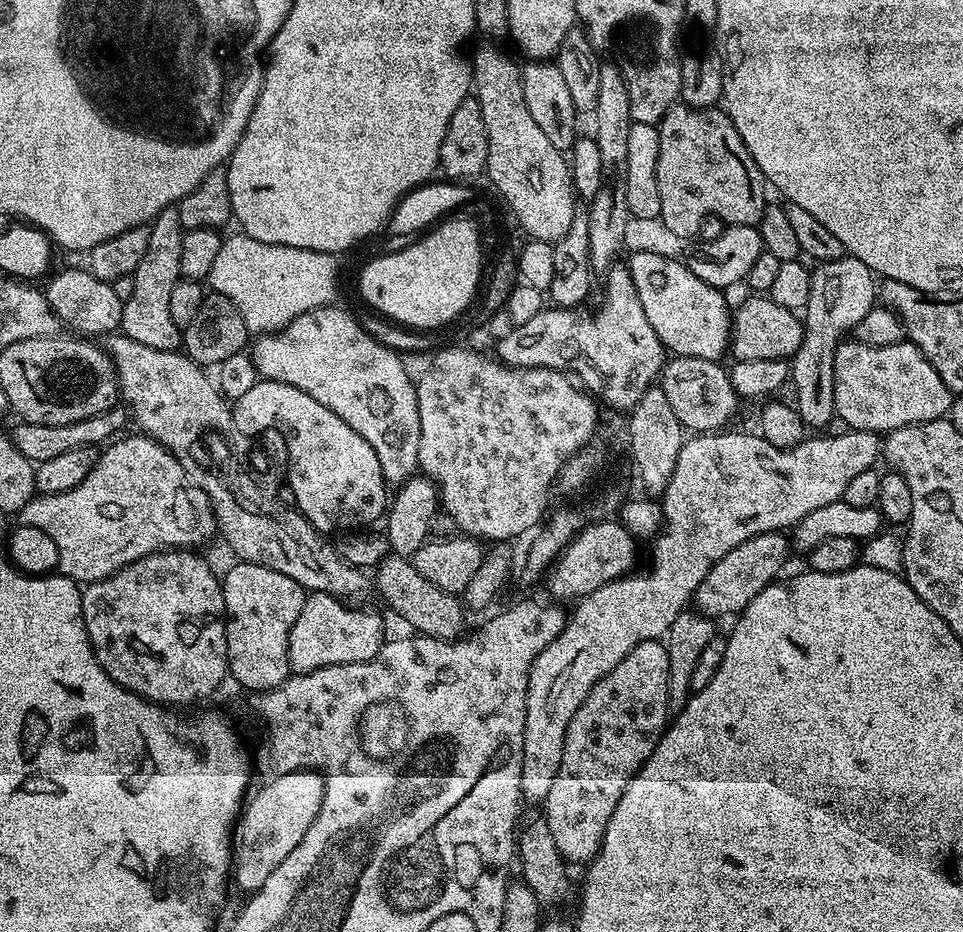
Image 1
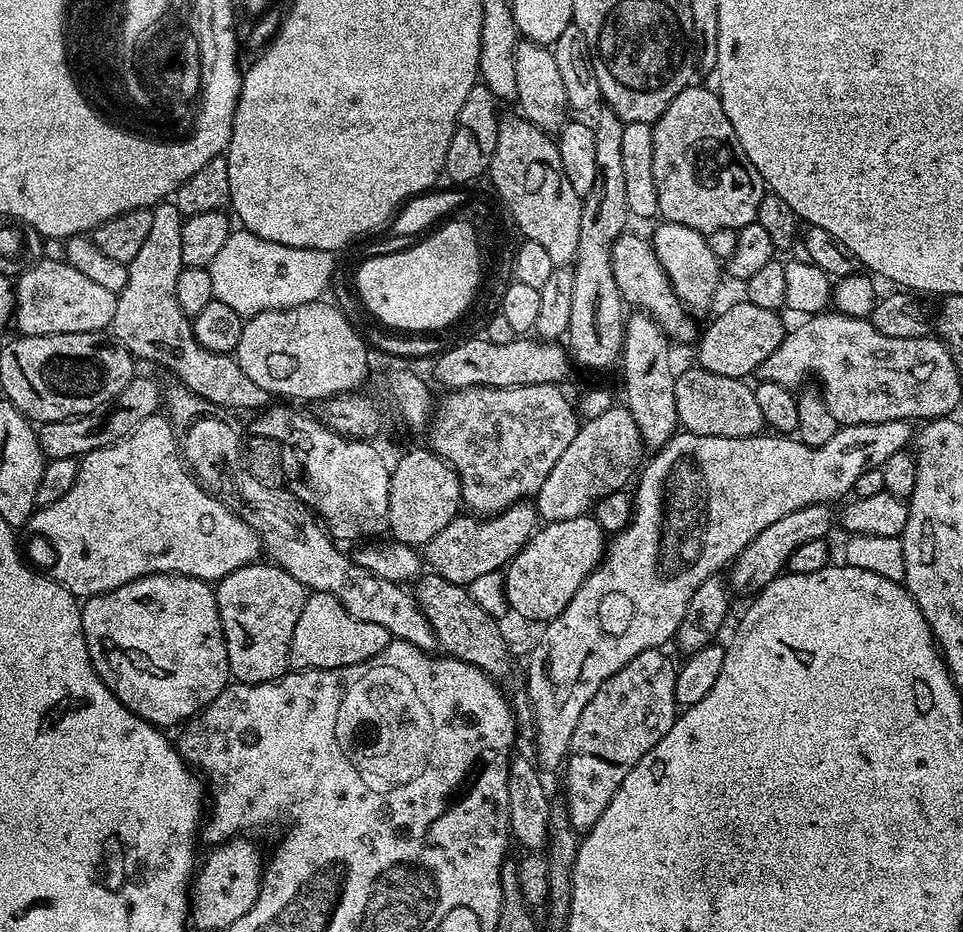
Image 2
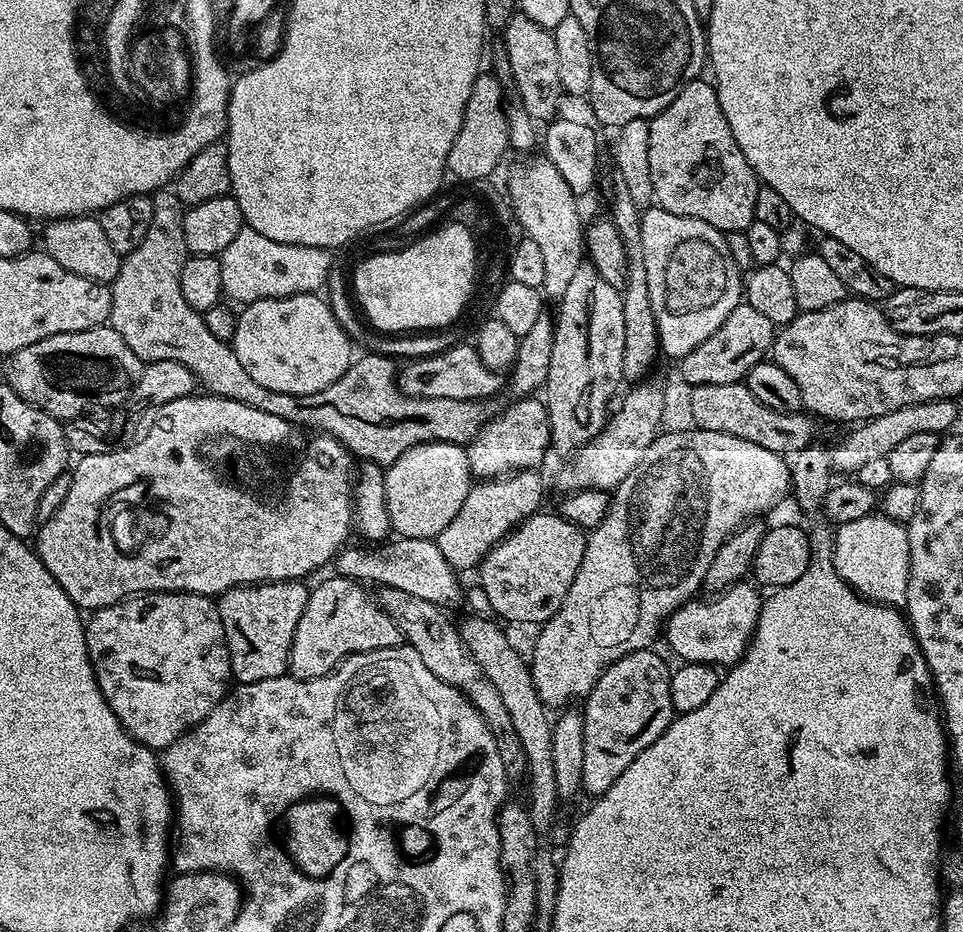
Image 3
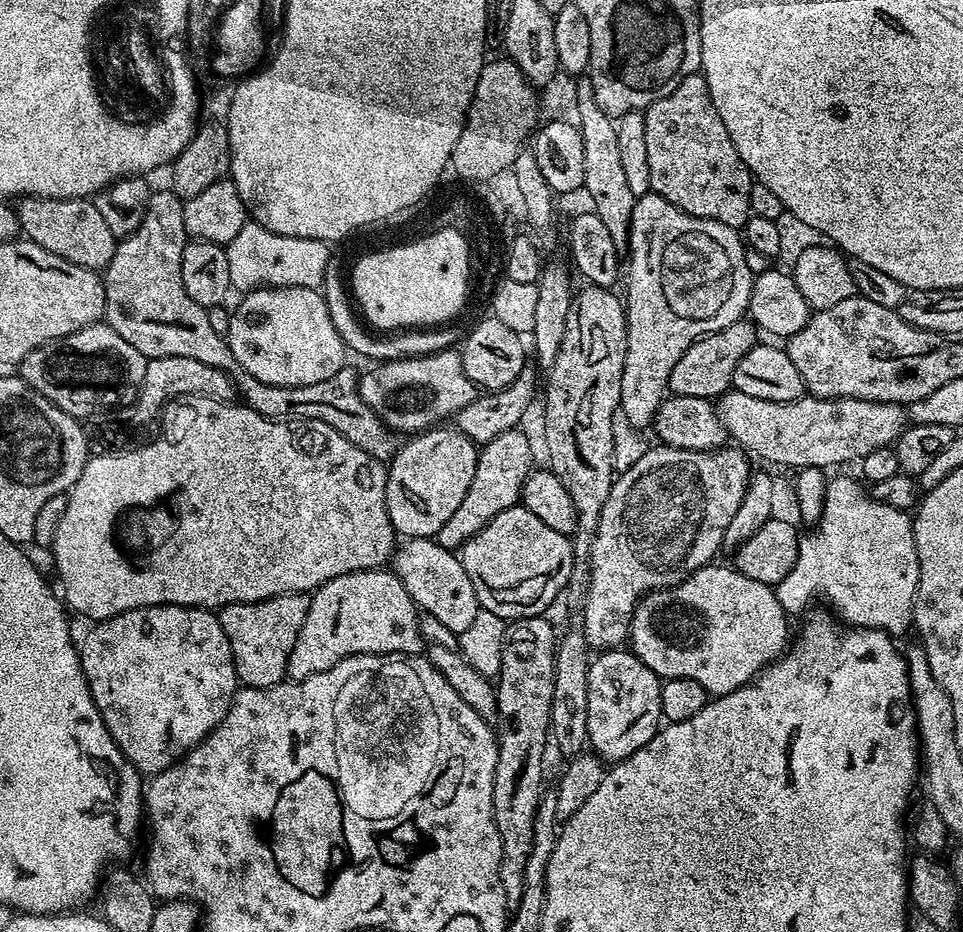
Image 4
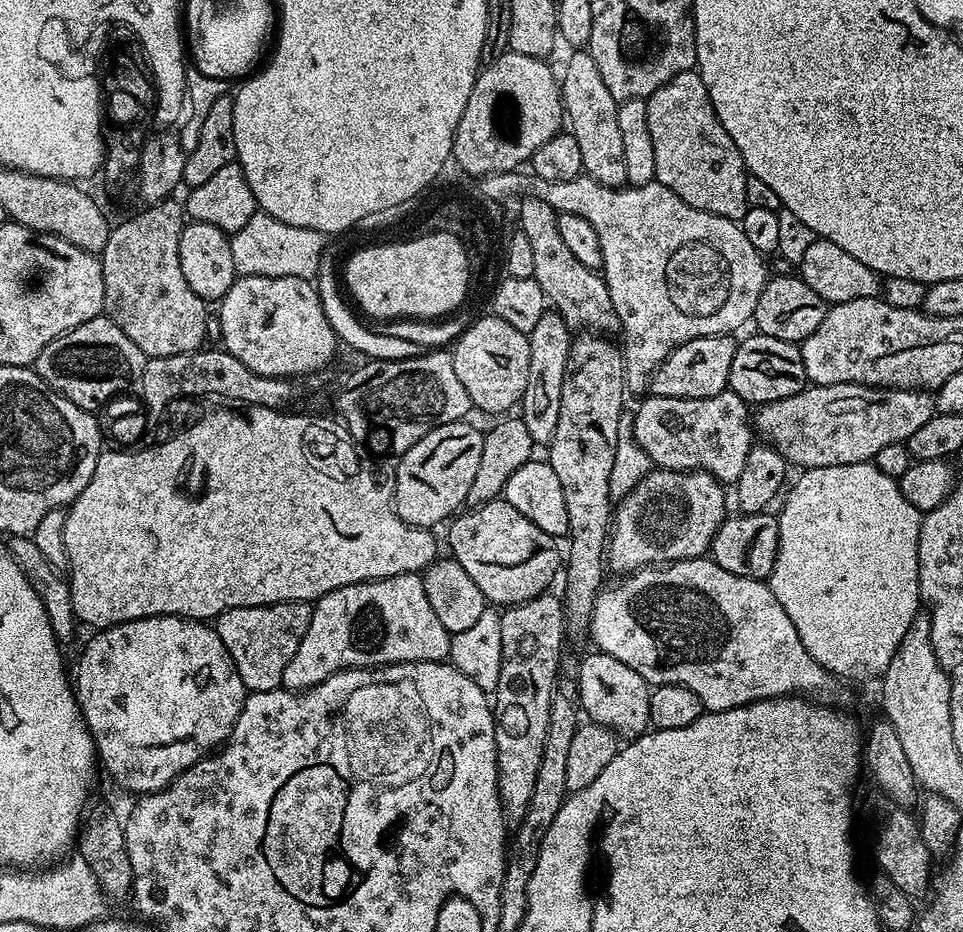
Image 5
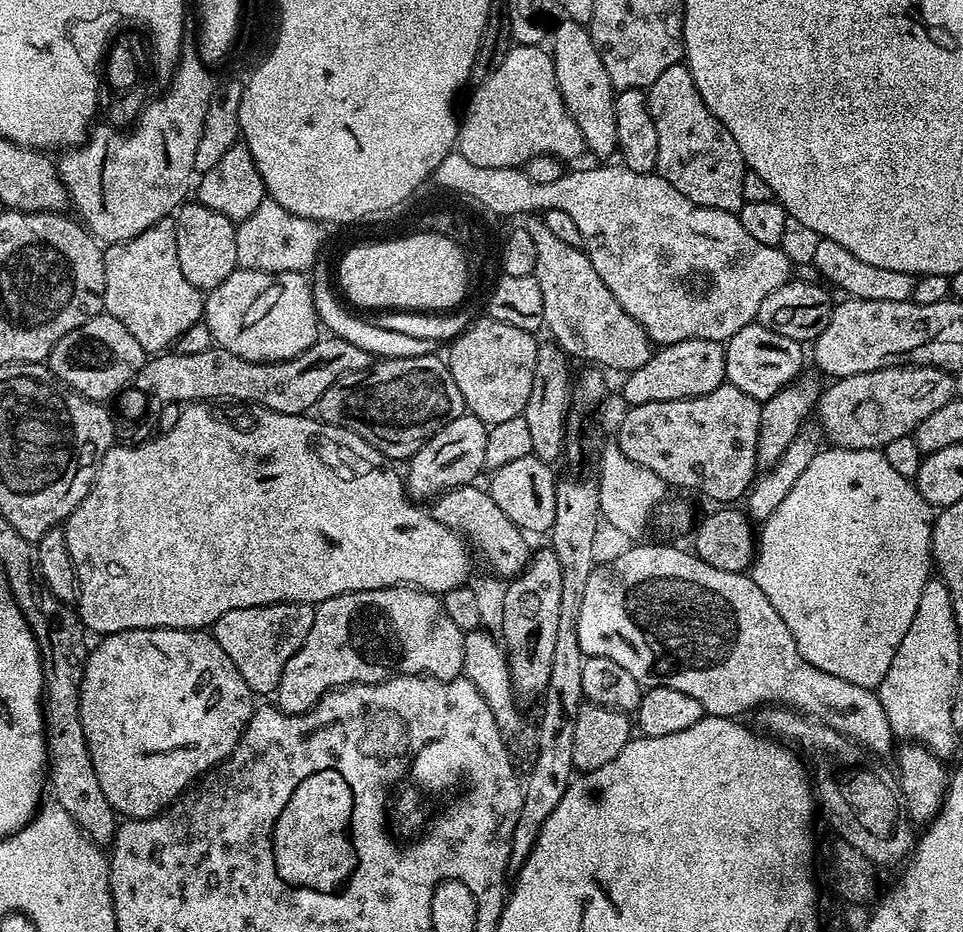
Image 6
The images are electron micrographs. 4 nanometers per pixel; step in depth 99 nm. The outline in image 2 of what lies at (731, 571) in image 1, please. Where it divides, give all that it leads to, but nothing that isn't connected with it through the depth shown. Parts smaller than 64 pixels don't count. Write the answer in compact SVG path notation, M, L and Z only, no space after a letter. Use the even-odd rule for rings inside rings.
M808 504L804 508L794 510L794 514L786 514L786 518L778 518L778 522L770 522L770 526L752 539L732 561L732 573L727 573L726 576L731 591L755 594L777 579L785 571L790 554L795 548L802 546L802 542L822 540L829 535L827 532L832 528L832 520L834 524L832 510L832 504Z

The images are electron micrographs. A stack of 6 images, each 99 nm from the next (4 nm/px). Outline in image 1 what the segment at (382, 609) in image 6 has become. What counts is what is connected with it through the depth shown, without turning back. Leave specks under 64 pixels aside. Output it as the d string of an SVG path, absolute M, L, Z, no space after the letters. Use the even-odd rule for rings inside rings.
M314 592L305 599L302 614L298 614L294 630L290 630L288 667L299 674L326 666L366 662L379 656L380 647L385 643L384 620L378 613L363 612L360 606L349 606L335 596Z

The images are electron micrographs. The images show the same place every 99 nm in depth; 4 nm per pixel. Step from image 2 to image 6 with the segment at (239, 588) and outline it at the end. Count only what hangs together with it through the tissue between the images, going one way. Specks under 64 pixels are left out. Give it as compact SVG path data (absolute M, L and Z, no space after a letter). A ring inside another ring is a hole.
M310 604L250 606L222 614L222 618L211 625L210 632L216 637L218 646L230 654L230 662L234 662L238 674L246 678L246 686L250 686L254 694L272 694L278 682L282 682L282 670L286 670L286 662L290 662L302 642L306 642L306 634L310 634L310 626L314 626L315 613L315 607Z

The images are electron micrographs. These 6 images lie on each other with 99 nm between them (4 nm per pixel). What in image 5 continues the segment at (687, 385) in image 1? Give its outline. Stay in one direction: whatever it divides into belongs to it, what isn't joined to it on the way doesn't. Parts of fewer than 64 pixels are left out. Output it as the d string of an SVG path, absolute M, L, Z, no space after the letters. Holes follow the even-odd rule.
M818 384L778 402L759 405L754 412L754 428L765 441L782 454L789 465L807 470L822 466L846 466L875 461L882 446L903 444L936 415L933 393L918 388L872 388L868 384Z

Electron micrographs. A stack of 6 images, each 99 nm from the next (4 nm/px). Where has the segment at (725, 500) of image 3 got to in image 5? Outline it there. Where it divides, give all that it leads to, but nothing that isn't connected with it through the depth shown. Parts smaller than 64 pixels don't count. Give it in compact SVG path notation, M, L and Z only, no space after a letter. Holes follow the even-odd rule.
M653 467L615 505L606 560L619 574L639 568L667 566L675 560L695 560L711 549L718 526L726 518L724 488L708 472L675 472Z

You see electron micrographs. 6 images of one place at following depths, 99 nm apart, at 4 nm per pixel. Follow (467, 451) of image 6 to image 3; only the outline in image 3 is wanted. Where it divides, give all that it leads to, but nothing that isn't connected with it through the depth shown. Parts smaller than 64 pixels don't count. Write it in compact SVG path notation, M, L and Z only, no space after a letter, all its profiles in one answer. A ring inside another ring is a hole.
M434 442L433 444L419 444L418 446L414 446L410 450L406 450L406 454L402 454L402 458L399 460L399 462L387 465L384 474L384 485L386 486L386 510L390 514L390 522L392 523L393 533L395 533L397 537L413 536L416 539L428 540L431 540L437 536L438 533L446 526L446 522L450 522L450 518L452 517L452 511L454 508L454 500L452 504L452 487L455 486L456 480L464 480L466 478L469 479L470 473L468 471L467 463L468 453L463 447L461 447L461 445L447 444L446 442ZM448 464L460 465L458 465L456 469L452 469Z

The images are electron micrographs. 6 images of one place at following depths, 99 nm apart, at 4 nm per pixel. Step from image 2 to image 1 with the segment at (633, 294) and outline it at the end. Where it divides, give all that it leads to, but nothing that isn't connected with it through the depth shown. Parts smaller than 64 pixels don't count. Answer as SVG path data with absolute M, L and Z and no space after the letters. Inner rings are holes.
M633 252L626 260L630 278L638 292L638 299L645 311L646 321L654 328L662 346L672 356L689 356L719 361L723 352L727 353L732 339L732 316L730 308L724 305L725 293L710 287L698 274L689 270L687 263L677 257L662 257L659 254Z

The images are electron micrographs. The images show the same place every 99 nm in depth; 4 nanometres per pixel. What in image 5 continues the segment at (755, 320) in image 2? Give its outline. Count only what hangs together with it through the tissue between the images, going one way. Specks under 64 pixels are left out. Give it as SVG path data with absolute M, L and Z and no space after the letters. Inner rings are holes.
M732 334L694 338L674 350L658 366L650 381L653 396L666 398L710 398L728 388L730 365L734 363L737 337Z

